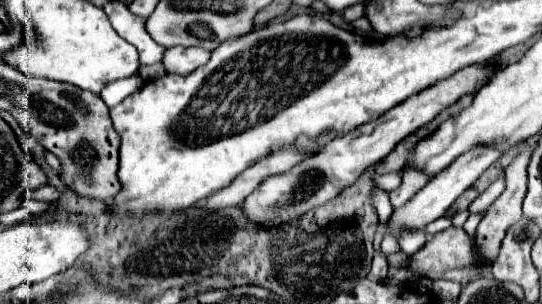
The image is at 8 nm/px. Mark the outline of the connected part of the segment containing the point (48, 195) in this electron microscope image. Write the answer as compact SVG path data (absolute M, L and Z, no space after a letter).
M42 186L42 188L38 188L38 190L32 190L32 192L28 192L26 194L26 198L28 200L48 200L48 202L56 202L58 200L58 196L60 196L60 192L58 192L58 188L54 188L54 186Z

